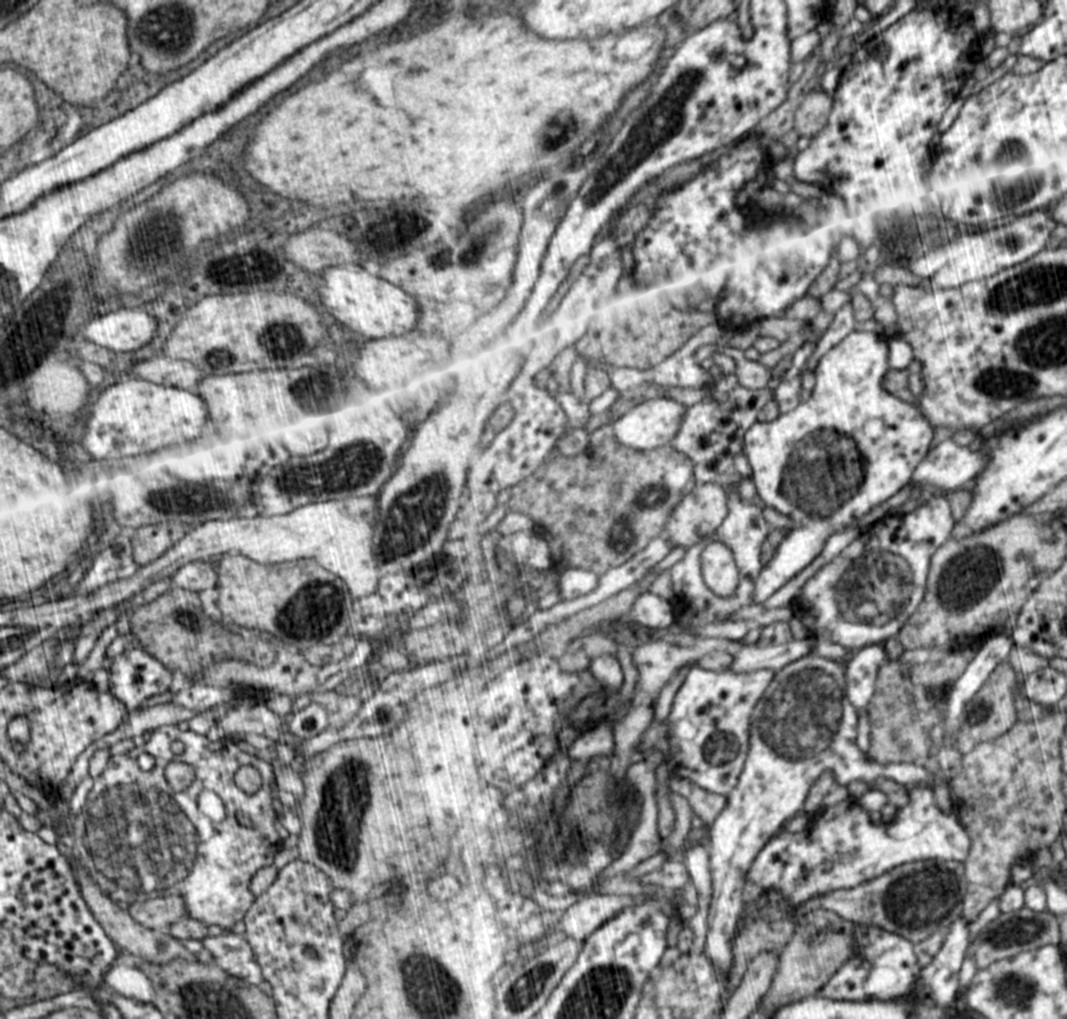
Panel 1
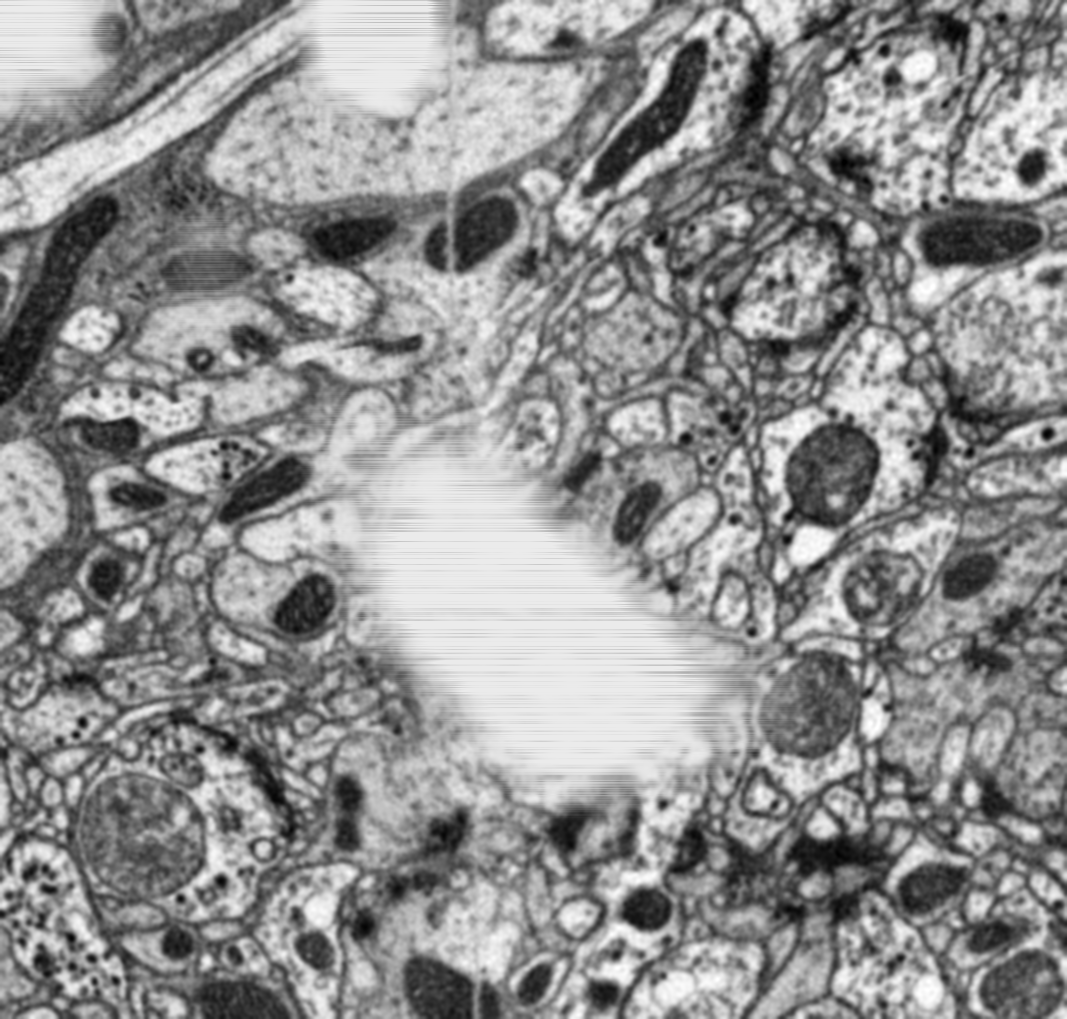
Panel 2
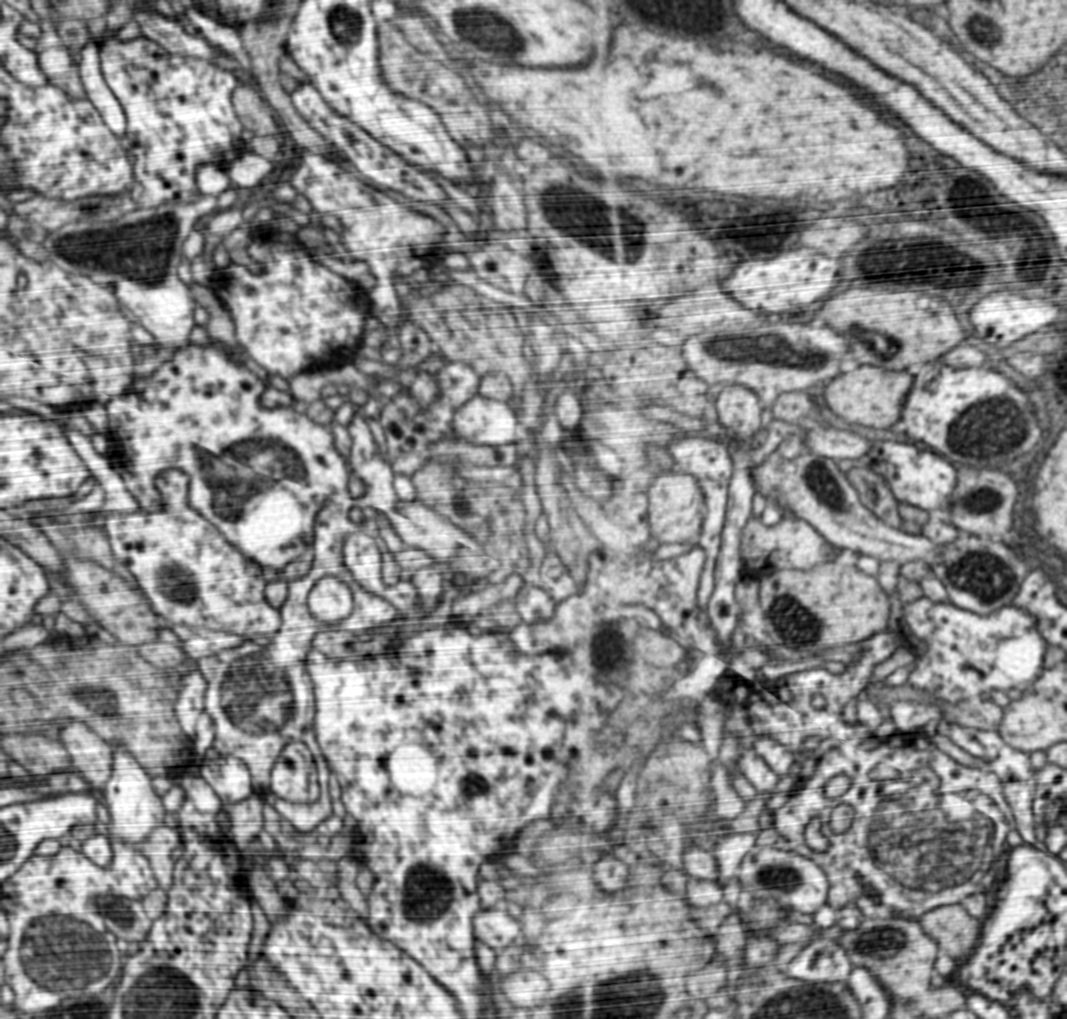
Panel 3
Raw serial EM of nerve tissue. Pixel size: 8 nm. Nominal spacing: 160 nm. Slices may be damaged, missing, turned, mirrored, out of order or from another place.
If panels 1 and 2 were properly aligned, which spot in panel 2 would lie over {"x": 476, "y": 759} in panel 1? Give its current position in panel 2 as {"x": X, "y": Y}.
{"x": 480, "y": 757}

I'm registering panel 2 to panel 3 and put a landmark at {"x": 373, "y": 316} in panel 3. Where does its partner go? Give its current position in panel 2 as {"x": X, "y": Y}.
{"x": 729, "y": 318}

